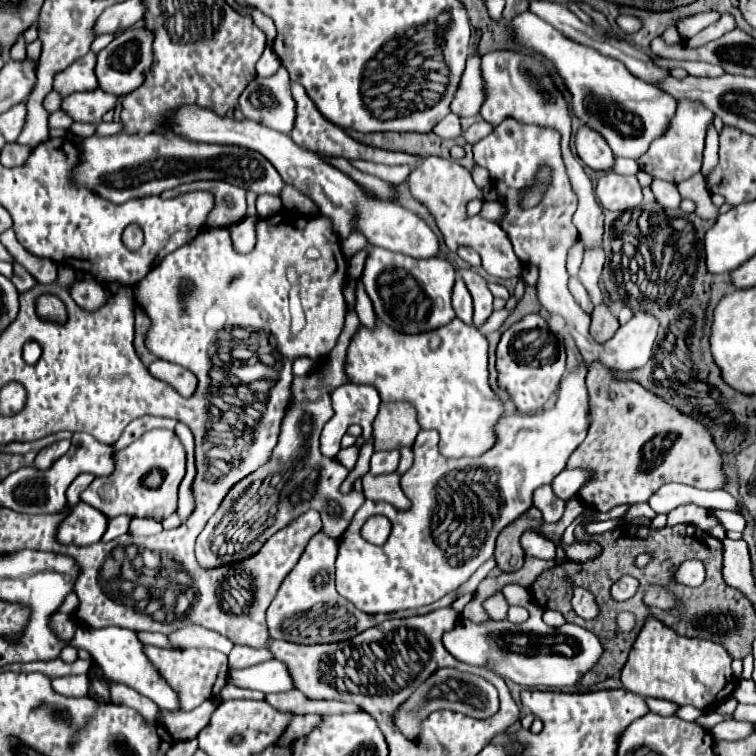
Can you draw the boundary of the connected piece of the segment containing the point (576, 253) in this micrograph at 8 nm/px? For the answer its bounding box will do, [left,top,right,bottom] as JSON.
[568,241,582,277]

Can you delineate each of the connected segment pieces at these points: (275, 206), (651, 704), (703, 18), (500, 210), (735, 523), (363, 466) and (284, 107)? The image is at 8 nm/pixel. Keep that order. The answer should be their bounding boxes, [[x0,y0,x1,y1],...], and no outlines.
[[256,194,282,217],[646,699,678,715],[676,11,718,39],[480,201,504,221],[710,509,744,539],[340,436,374,493],[238,67,296,133]]

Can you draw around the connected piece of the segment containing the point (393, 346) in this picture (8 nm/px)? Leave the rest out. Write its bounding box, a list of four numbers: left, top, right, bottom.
[346,319,502,457]

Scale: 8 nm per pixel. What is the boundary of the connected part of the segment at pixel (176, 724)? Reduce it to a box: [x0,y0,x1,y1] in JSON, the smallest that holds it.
[158,701,216,741]

